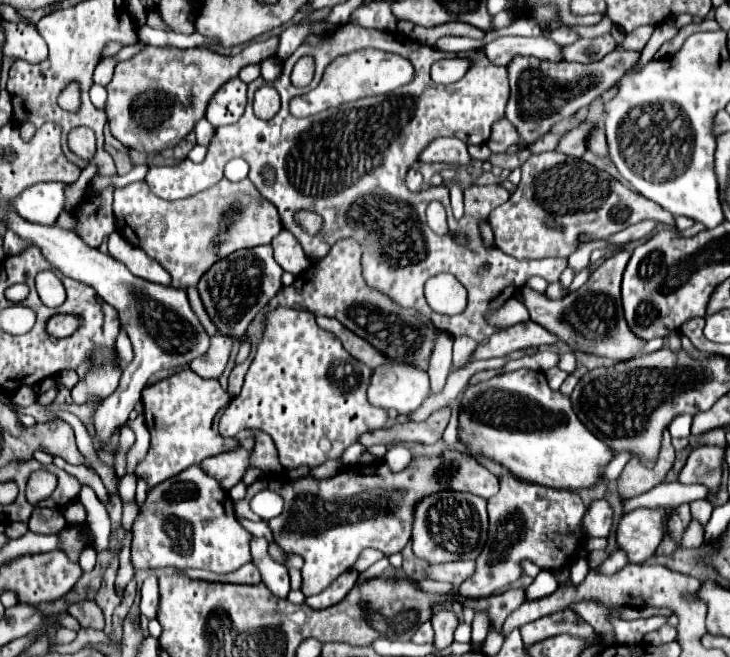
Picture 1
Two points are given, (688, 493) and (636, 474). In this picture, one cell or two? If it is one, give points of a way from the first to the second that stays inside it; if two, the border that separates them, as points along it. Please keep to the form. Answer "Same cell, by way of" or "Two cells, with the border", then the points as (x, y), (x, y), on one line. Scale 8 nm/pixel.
Two cells, with the border (625, 500), (626, 498), (638, 497), (639, 495), (642, 495), (643, 493), (650, 491), (659, 483), (664, 482)

